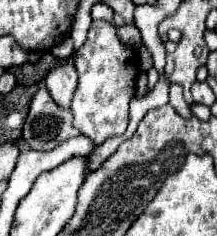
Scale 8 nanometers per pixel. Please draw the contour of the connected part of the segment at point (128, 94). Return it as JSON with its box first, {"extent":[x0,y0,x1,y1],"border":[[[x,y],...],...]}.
{"extent":[72,21,140,143],"border":[[[92,21],[84,45],[76,51],[74,63],[80,77],[72,99],[74,127],[94,143],[104,143],[106,137],[122,135],[130,121],[128,107],[136,95],[136,79],[140,75],[136,49],[118,37],[116,25],[108,21]]]}

